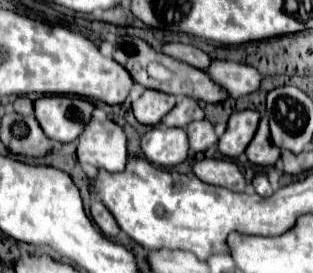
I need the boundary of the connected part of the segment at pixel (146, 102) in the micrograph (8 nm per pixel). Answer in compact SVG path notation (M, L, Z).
M146 90L138 100L132 102L132 110L138 122L156 126L172 110L174 104L176 104L176 98L170 94L164 94L158 90Z

